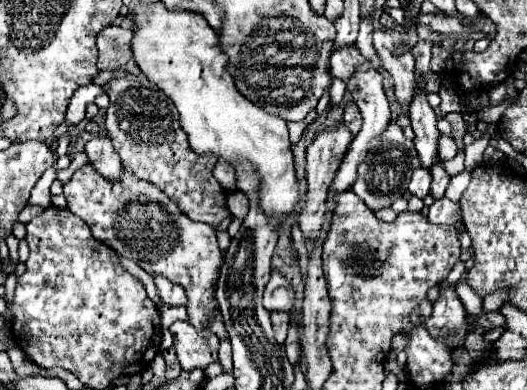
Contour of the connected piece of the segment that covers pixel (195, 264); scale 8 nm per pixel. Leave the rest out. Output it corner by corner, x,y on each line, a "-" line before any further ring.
87,164
73,174
63,194
67,208
89,224
95,240
113,248
119,256
133,260
147,274
165,276
185,288
189,298
189,324
203,336
209,320
219,310
215,282
223,266
223,256
219,254
215,230
209,224
185,216
173,198
167,198
155,184
139,180
125,168
117,182
109,182

